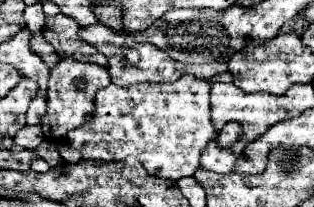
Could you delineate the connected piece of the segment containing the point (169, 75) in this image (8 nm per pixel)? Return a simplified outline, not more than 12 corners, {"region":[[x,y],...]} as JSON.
{"region":[[101,23],[79,39],[109,59],[115,85],[174,82],[185,74],[210,79],[228,71],[213,61],[183,64],[157,47]]}

